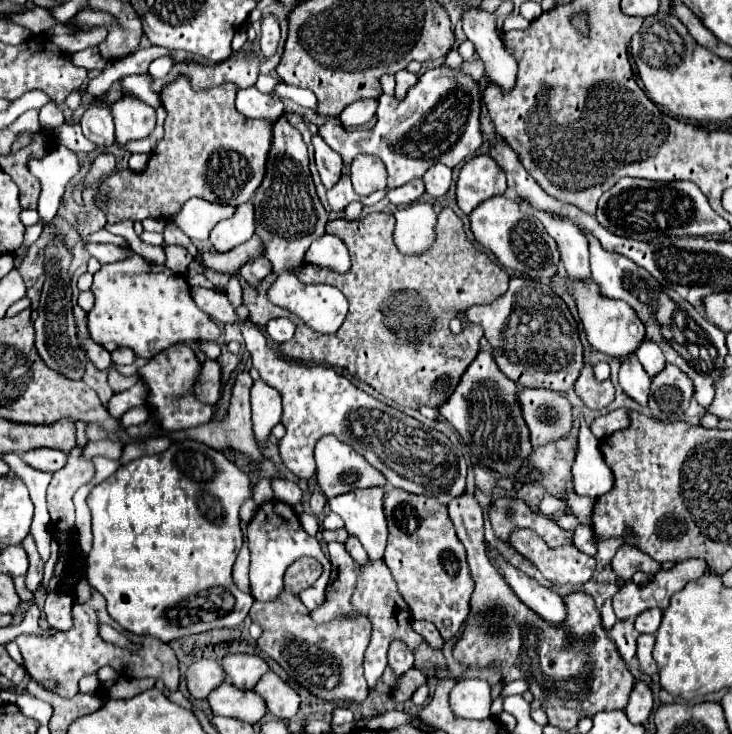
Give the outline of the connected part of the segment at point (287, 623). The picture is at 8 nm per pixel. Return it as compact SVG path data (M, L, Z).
M314 558L296 560L284 576L286 592L274 602L254 602L250 610L252 622L262 626L258 648L276 660L286 674L306 688L310 694L326 702L364 702L368 686L362 674L362 656L370 642L370 620L366 616L336 618L328 624L316 624L310 618L308 608L298 600L298 592L308 588L322 572L322 566Z

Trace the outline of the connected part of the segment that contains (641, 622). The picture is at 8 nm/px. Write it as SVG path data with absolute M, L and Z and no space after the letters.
M650 608L646 612L642 612L638 618L636 618L636 630L640 634L654 634L660 626L660 618L662 618L662 610L660 608Z

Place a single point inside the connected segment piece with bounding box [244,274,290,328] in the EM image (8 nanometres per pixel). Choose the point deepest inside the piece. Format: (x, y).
(256, 300)

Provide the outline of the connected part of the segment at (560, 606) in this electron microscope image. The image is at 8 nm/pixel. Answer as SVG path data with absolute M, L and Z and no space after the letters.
M496 554L496 562L498 562L500 570L504 572L504 580L510 584L514 594L530 610L534 610L538 616L542 616L542 620L546 620L550 624L558 624L558 622L566 620L566 606L556 592L552 592L550 588L544 588L536 580L524 576L522 572L518 572L510 564L506 564L498 554Z

